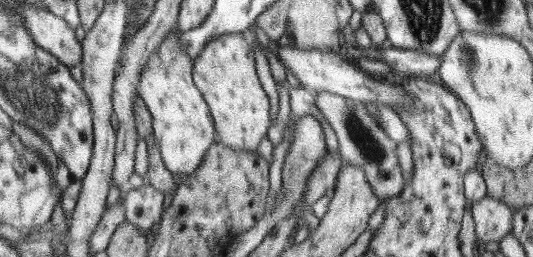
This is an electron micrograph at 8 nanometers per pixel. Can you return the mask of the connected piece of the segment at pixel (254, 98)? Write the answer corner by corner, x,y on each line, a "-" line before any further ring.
225,33
209,41
193,62
193,79
212,109
213,123
221,143
236,149
255,151
269,131
269,99
261,86
255,53
244,33

